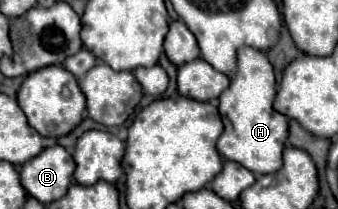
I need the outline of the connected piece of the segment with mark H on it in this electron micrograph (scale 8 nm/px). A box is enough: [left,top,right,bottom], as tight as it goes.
[216,47,288,173]

